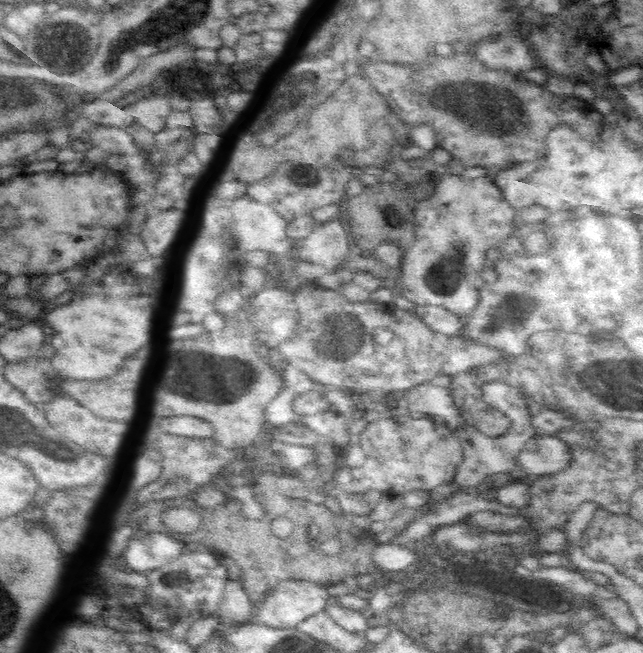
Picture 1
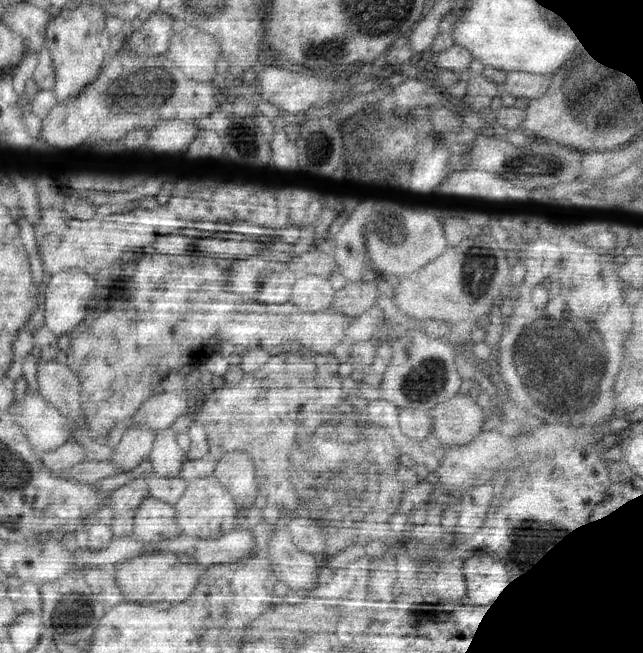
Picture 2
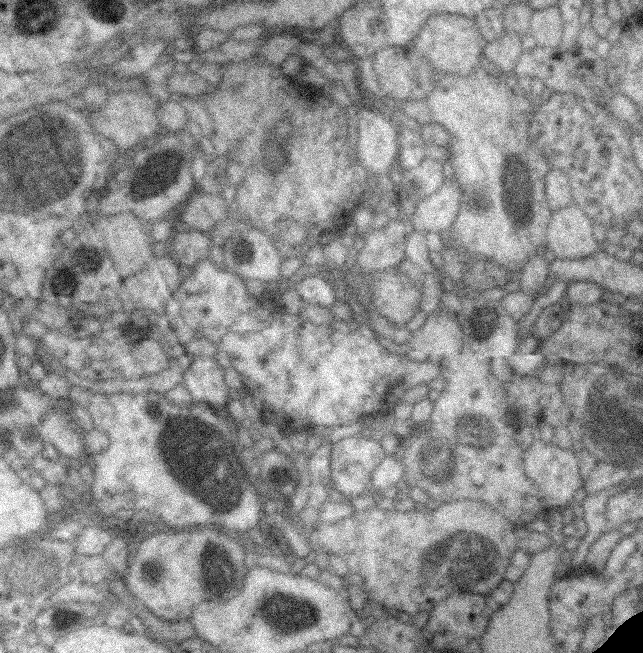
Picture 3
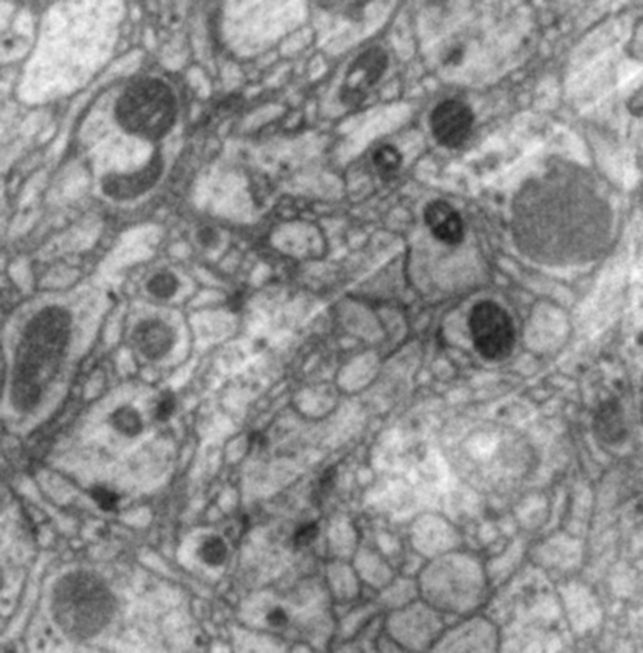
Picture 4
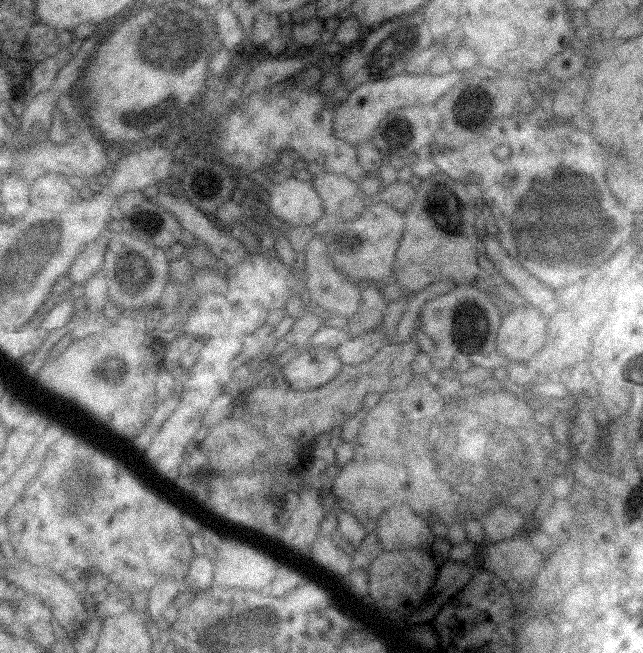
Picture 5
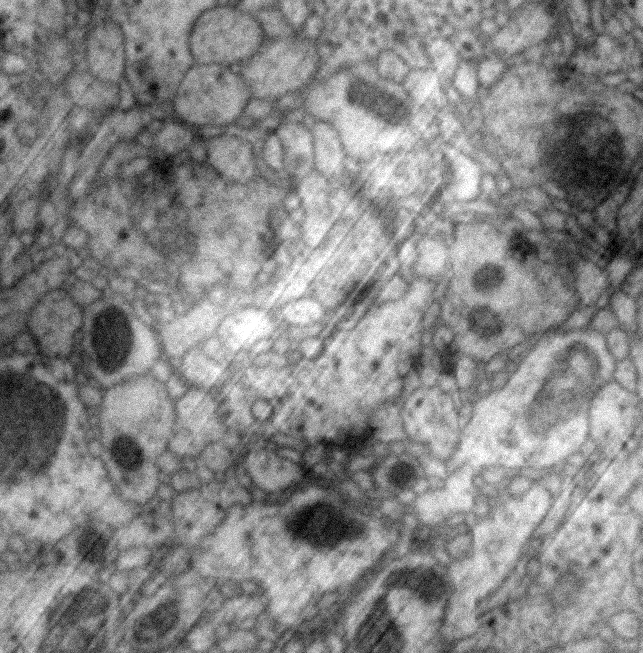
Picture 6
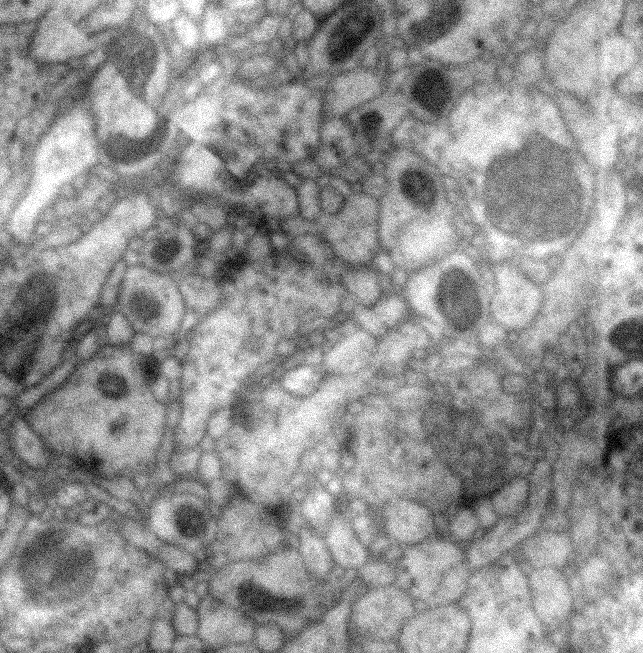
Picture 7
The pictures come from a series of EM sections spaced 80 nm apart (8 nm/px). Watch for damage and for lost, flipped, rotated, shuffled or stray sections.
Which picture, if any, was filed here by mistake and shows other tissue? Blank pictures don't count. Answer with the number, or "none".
1

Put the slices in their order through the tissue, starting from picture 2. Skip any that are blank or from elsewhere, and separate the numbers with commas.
2, 5, 4, 7, 6, 3

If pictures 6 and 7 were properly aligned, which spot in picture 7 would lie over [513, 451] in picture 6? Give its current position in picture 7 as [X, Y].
[56, 260]

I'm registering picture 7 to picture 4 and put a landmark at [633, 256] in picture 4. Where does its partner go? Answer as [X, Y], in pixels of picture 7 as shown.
[605, 240]

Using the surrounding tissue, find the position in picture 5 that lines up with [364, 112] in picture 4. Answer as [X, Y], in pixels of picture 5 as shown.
[388, 79]

